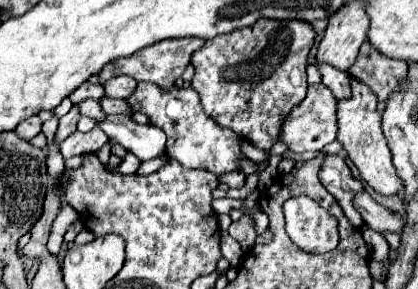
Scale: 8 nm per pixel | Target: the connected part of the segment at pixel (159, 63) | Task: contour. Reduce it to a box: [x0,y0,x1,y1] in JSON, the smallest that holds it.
[99,39,205,91]

